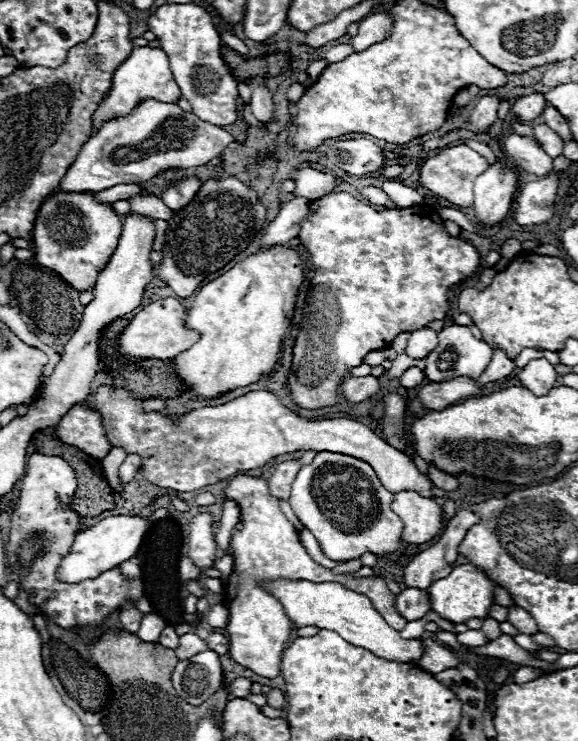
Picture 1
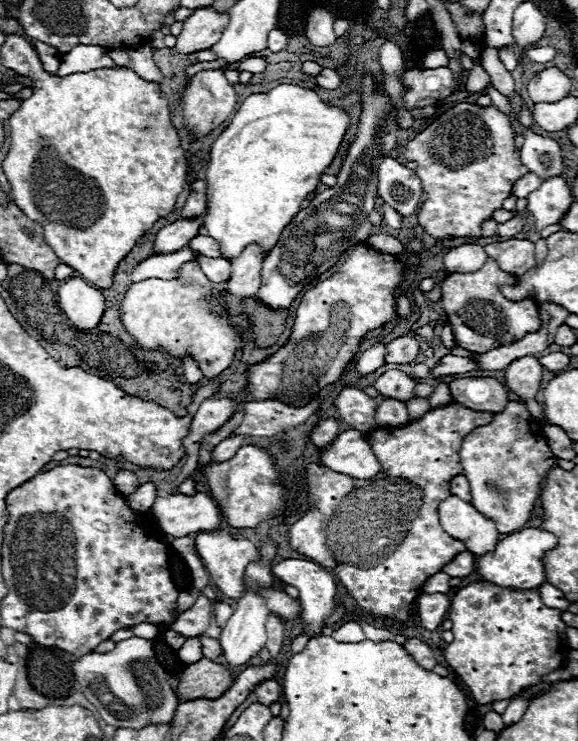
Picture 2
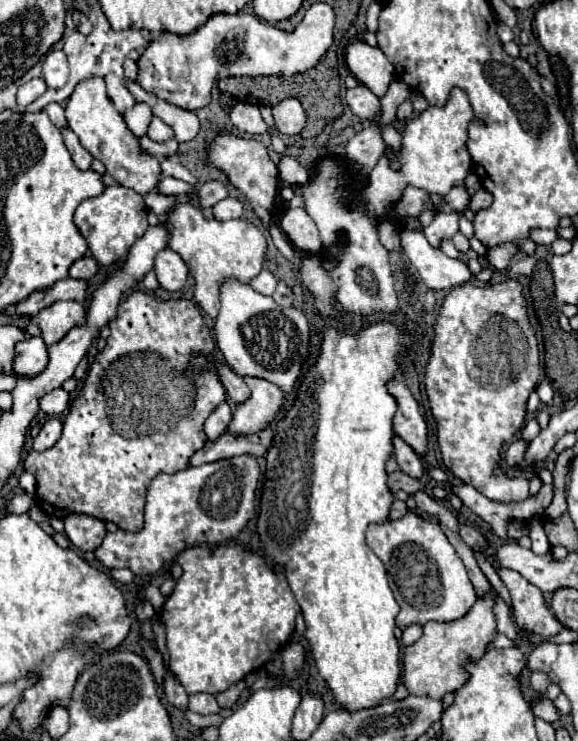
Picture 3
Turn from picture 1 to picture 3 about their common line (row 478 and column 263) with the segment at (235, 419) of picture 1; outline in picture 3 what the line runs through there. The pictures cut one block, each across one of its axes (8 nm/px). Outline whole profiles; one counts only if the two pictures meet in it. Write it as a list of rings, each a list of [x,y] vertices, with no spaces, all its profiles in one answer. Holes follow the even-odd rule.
[[[220,134],[210,144],[210,158],[208,160],[210,160],[210,164],[224,170],[228,174],[230,182],[238,190],[244,192],[246,200],[254,206],[254,212],[260,216],[264,228],[268,228],[272,222],[272,206],[276,200],[280,180],[278,180],[278,168],[270,160],[266,146],[262,142],[246,140],[246,138],[240,138],[236,134]],[[248,376],[244,380],[252,388],[252,398],[236,408],[234,418],[228,424],[228,432],[234,436],[248,436],[264,430],[276,420],[284,406],[284,394],[272,382]]]

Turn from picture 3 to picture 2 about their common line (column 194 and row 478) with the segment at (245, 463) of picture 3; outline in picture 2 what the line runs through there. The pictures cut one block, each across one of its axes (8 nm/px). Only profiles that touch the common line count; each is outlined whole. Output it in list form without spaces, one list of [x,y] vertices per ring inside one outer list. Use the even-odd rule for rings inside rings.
[[[508,402],[504,412],[496,412],[490,424],[474,428],[460,446],[460,462],[470,482],[472,506],[490,518],[500,534],[510,534],[528,522],[546,472],[556,466],[556,456],[552,456],[540,428],[526,418],[530,416],[524,404]]]

